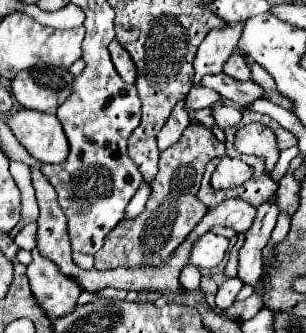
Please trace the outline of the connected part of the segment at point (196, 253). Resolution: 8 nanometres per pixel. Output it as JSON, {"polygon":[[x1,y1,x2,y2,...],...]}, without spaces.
{"polygon":[[212,232,204,234,202,238,194,240,194,246,190,250,190,266,210,270,222,262,226,250,228,250,228,238,216,236]]}

